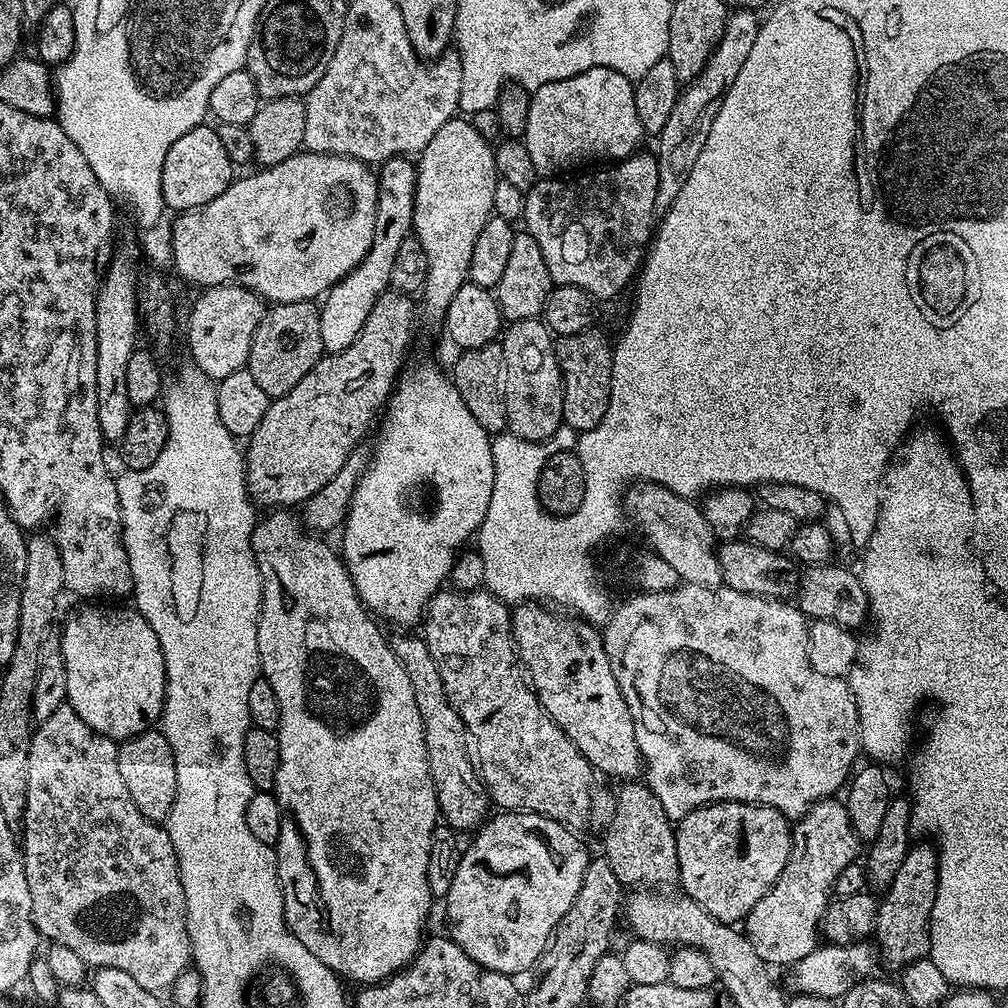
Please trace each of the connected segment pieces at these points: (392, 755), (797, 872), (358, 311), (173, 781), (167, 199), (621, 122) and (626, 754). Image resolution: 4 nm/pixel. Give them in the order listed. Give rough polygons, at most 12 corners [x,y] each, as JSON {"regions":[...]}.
{"regions":[[[292,510],[252,531],[284,921],[408,967],[436,787],[410,674]],[[839,799],[792,824],[778,882],[742,921],[754,954],[791,966],[821,939],[862,840]],[[415,163],[379,165],[374,238],[319,305],[325,353],[358,338],[412,232]],[[163,731],[140,732],[116,753],[134,806],[167,821],[178,790]],[[215,127],[186,130],[162,162],[173,213],[204,208],[234,179]],[[591,68],[531,93],[537,173],[624,160],[645,136],[633,81]],[[525,602],[516,655],[597,773],[635,781],[636,723],[597,625]]]}

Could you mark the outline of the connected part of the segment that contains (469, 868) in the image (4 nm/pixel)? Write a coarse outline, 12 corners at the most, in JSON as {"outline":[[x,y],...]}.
{"outline":[[500,810],[463,849],[446,932],[486,970],[535,969],[590,853]]}

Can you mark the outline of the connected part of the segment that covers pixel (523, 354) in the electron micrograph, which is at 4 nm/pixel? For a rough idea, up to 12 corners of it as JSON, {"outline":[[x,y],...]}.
{"outline":[[503,329],[507,431],[549,440],[564,423],[554,333]]}

